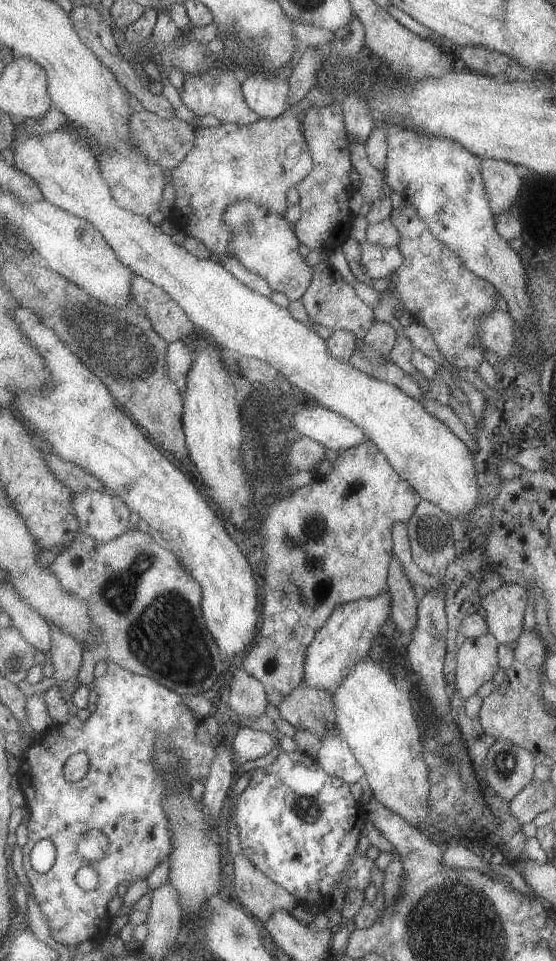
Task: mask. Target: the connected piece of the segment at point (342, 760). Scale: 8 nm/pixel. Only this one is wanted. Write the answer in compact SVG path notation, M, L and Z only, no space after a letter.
M330 728L327 738L321 740L320 749L315 756L319 766L329 776L340 778L345 784L362 782L364 770L357 762L353 751L337 732Z

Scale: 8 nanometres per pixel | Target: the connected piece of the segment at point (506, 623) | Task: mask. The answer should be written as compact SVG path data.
M504 582L496 590L480 597L488 632L498 644L512 646L521 634L527 591L515 582Z

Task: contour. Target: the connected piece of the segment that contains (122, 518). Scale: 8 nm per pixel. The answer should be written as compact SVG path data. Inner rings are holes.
M86 490L75 493L72 500L76 515L80 520L80 530L86 535L96 538L99 542L112 541L120 534L129 531L129 510L123 504L123 500L108 490Z

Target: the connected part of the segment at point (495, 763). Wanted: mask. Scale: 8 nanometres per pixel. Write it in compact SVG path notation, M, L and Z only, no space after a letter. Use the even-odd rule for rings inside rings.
M496 740L489 747L481 772L478 774L481 781L486 780L495 795L509 802L526 784L532 782L534 773L534 758L530 750L519 748L512 742Z

